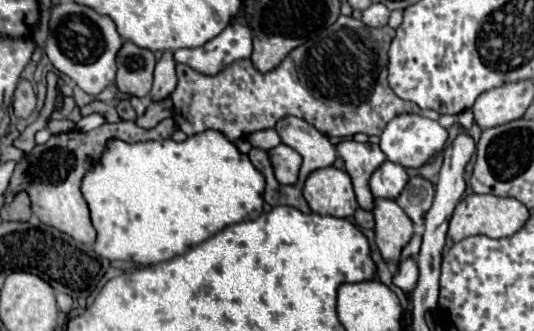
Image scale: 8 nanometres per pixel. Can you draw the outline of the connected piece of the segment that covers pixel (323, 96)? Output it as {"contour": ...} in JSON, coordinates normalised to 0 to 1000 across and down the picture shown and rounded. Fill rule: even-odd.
{"contour":[[[637,48],[622,79],[607,85],[599,109],[588,121],[577,121],[573,133],[551,145],[524,199],[513,211],[491,224],[483,218],[468,181],[442,181],[431,199],[416,205],[404,230],[375,224],[363,205],[348,193],[333,193],[333,254],[330,272],[318,284],[326,308],[322,350],[333,369],[333,387],[352,405],[375,405],[382,393],[412,393],[419,399],[434,429],[449,423],[453,411],[464,411],[479,393],[494,387],[513,387],[517,369],[539,344],[569,356],[584,381],[592,381],[599,399],[614,411],[663,411],[670,399],[682,399],[689,411],[712,411],[723,375],[757,338],[768,344],[787,344],[809,363],[820,363],[820,338],[809,332],[790,332],[783,314],[760,308],[745,296],[734,266],[727,260],[727,145],[738,115],[738,91],[730,79],[715,85],[689,85],[678,60],[667,60],[659,48]]]}

